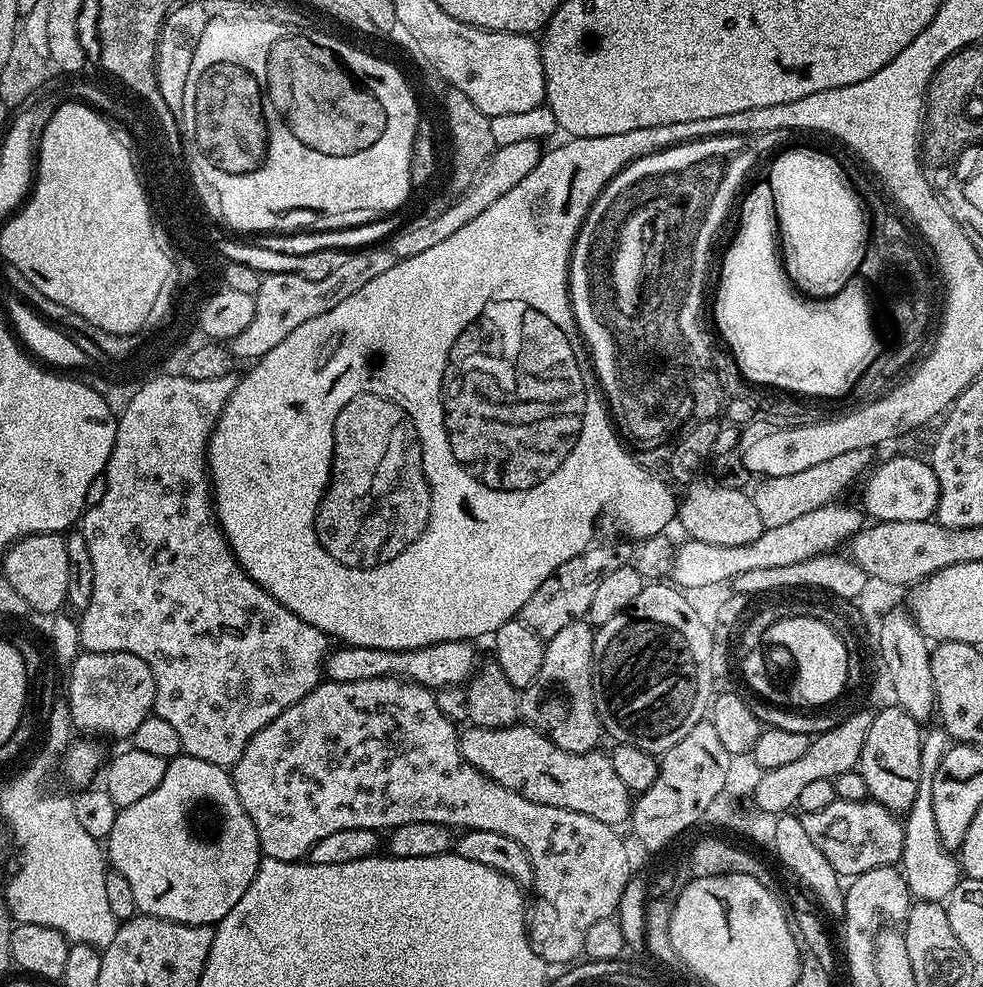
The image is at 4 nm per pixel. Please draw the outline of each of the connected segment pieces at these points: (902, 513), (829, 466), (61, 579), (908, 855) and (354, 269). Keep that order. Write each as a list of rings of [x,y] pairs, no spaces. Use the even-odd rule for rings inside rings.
[[[892,456],[889,460],[880,462],[881,460],[867,473],[863,511],[876,522],[918,522],[933,519],[940,501],[940,491],[931,463],[927,459],[919,460],[916,456]]]
[[[859,447],[858,450],[848,450],[835,458],[818,462],[817,465],[810,466],[809,469],[802,470],[799,474],[761,479],[756,490],[753,490],[752,497],[765,528],[784,526],[789,522],[794,522],[799,515],[808,514],[824,504],[833,503],[841,497],[839,494],[844,488],[873,465],[874,456],[876,456],[875,449]]]
[[[55,532],[46,534],[34,534],[33,536],[24,536],[21,540],[8,547],[8,552],[2,557],[2,575],[18,594],[28,603],[29,609],[35,612],[48,612],[47,614],[56,614],[67,605],[66,586],[70,582],[70,557],[66,554],[66,539],[63,535]]]
[[[937,726],[923,733],[920,741],[920,782],[916,786],[916,798],[906,813],[904,826],[904,858],[902,871],[908,882],[908,891],[916,900],[947,901],[948,895],[959,884],[962,873],[957,857],[942,842],[938,834],[938,822],[934,822],[934,802],[932,801],[932,779],[938,774],[942,758],[946,758],[950,747],[947,729]]]
[[[388,246],[358,247],[349,251],[348,256],[333,272],[311,280],[308,276],[299,276],[296,272],[272,272],[265,275],[256,291],[254,318],[230,341],[230,351],[237,361],[255,362],[265,356],[282,338],[288,337],[302,322],[310,322],[310,318],[318,318],[318,314],[326,314],[326,310],[334,310],[338,302],[346,302],[350,294],[355,294],[366,286],[366,282],[380,277],[385,270],[390,270],[397,262],[396,255]]]

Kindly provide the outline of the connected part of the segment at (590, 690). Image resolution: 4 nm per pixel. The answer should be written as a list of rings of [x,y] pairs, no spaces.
[[[584,618],[570,622],[570,626],[558,630],[558,634],[554,634],[554,638],[545,643],[544,661],[542,670],[538,670],[538,678],[529,688],[523,689],[519,697],[519,715],[567,752],[593,751],[599,745],[596,743],[599,742],[600,736],[602,737],[600,716],[596,712],[596,689],[592,687],[595,637],[593,625]]]

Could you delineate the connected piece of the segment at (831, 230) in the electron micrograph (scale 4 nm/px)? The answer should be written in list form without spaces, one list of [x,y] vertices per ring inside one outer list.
[[[794,148],[784,151],[773,162],[766,182],[774,194],[774,210],[780,223],[789,280],[809,298],[838,294],[838,290],[859,273],[870,239],[870,216],[864,213],[864,204],[855,186],[848,181],[843,166],[828,152]]]

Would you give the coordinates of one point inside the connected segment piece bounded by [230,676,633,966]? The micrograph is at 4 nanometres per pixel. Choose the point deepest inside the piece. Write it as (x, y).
(377, 753)

